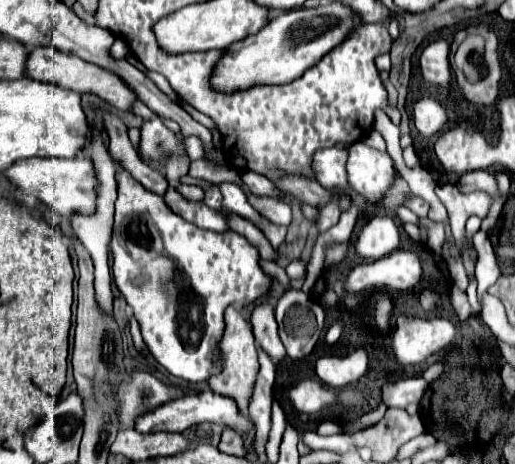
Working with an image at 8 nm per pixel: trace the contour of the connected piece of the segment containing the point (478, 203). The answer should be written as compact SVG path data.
M445 184L445 186L435 188L435 194L449 212L449 222L451 222L451 230L453 230L457 248L467 250L467 244L463 240L465 222L473 214L479 216L479 218L483 218L487 214L487 210L491 206L491 194L487 194L487 192L463 194L453 184Z

